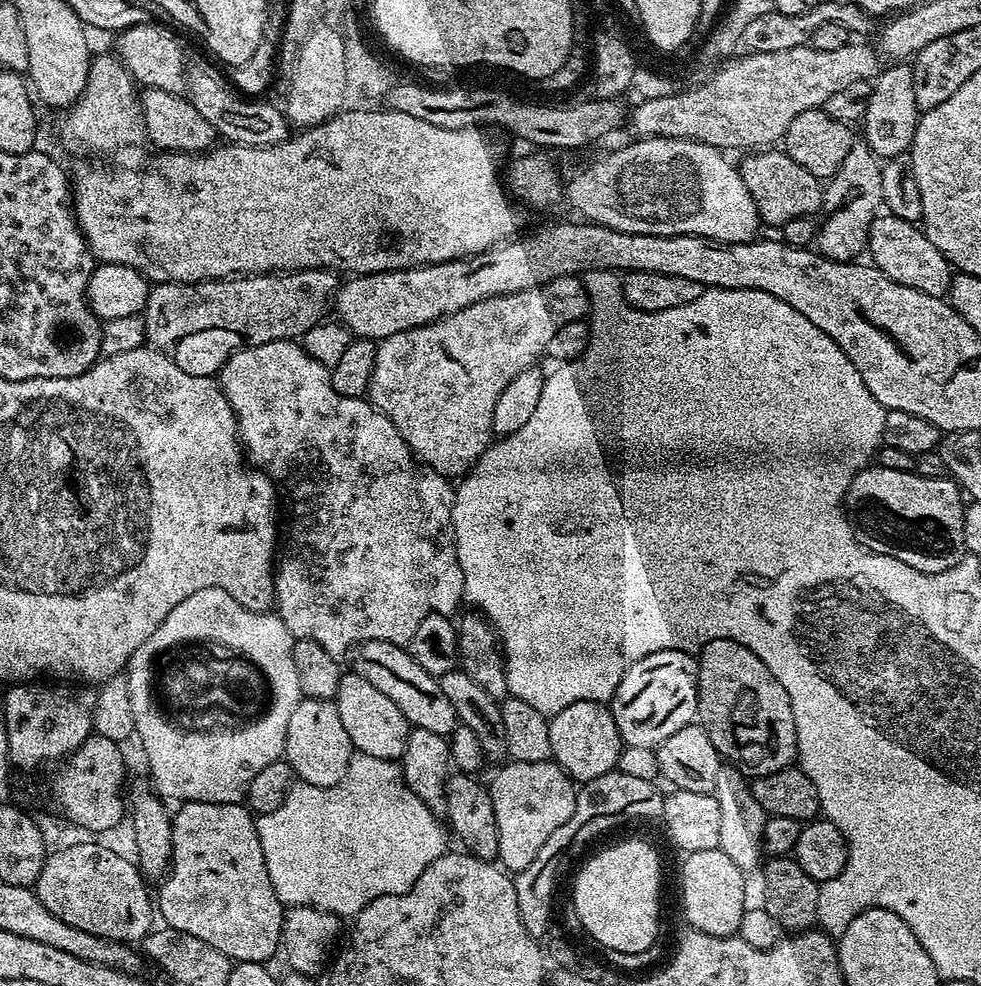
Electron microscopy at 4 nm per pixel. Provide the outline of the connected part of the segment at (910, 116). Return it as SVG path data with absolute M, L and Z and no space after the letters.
M892 62L881 67L875 79L871 81L872 93L866 106L866 114L862 121L864 127L863 143L875 156L891 158L905 155L912 147L912 139L916 133L916 124L921 118L920 107L914 98L914 74L911 63Z

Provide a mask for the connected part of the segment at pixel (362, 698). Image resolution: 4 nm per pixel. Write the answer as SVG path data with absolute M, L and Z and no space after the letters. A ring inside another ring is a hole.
M355 670L349 671L349 676L348 673L341 675L334 703L355 751L365 752L374 758L399 761L406 750L410 725L402 710L398 710L398 706L394 706L378 686L370 686L370 682Z

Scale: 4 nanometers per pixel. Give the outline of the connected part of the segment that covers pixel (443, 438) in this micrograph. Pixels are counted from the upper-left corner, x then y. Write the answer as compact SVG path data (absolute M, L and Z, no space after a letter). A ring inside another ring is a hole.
M579 275L559 276L533 288L482 298L433 324L423 324L379 341L367 399L394 422L398 434L402 434L419 463L449 478L463 477L493 443L492 423L498 394L502 394L522 370L533 367L539 361L536 359L544 356L550 337L561 326L584 320L589 312L588 289Z

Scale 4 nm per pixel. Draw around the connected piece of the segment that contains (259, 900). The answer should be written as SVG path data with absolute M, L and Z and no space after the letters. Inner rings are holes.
M185 800L171 817L172 863L166 875L159 881L158 916L167 927L182 930L182 934L194 934L202 938L214 950L222 950L234 962L265 963L282 948L286 906L270 882L270 870L266 870L266 858L262 854L262 842L258 838L253 813L243 803L215 804Z

